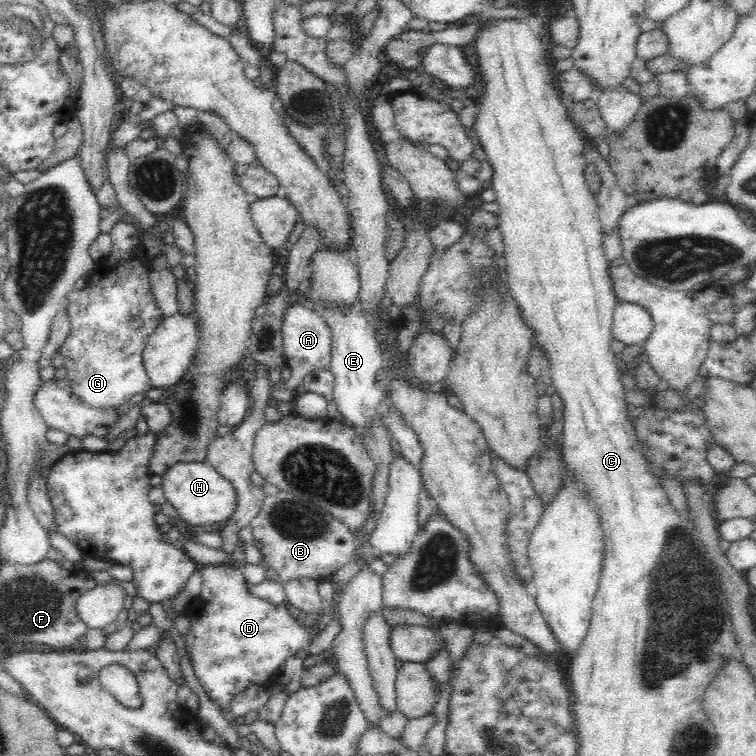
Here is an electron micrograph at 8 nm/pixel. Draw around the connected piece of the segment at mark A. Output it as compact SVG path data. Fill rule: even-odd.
M293 304L286 308L280 324L281 339L286 365L291 372L285 388L298 392L305 376L312 371L326 370L331 365L332 331L323 319L322 313L306 307L306 304Z

